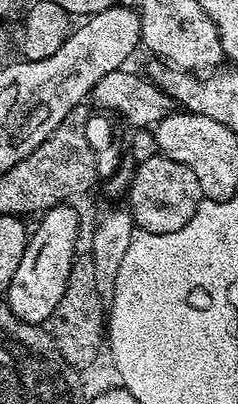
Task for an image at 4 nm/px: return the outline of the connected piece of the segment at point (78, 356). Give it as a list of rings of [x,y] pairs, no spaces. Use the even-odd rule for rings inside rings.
[[[77,254],[70,269],[70,281],[66,285],[66,293],[62,293],[62,301],[58,301],[58,309],[54,309],[50,320],[52,340],[62,357],[71,367],[83,369],[88,367],[100,355],[100,346],[106,343],[106,304],[98,293],[96,270],[91,254]]]

